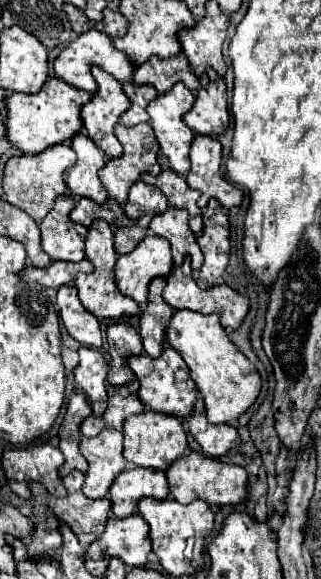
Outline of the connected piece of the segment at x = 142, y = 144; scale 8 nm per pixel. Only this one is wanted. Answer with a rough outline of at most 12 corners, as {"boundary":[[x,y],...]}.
{"boundary":[[148,122],[114,134],[124,146],[98,174],[108,196],[124,204],[142,172],[160,172]]}

